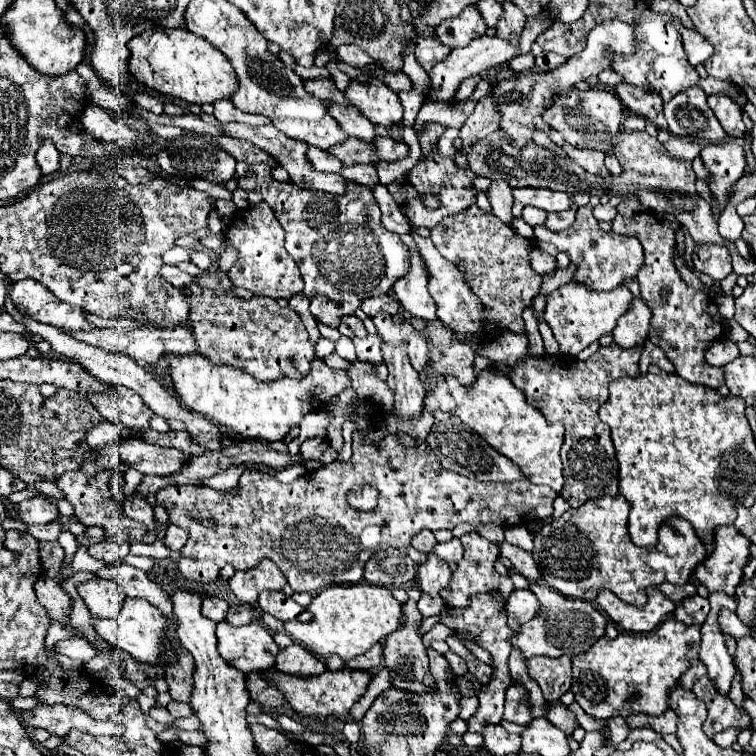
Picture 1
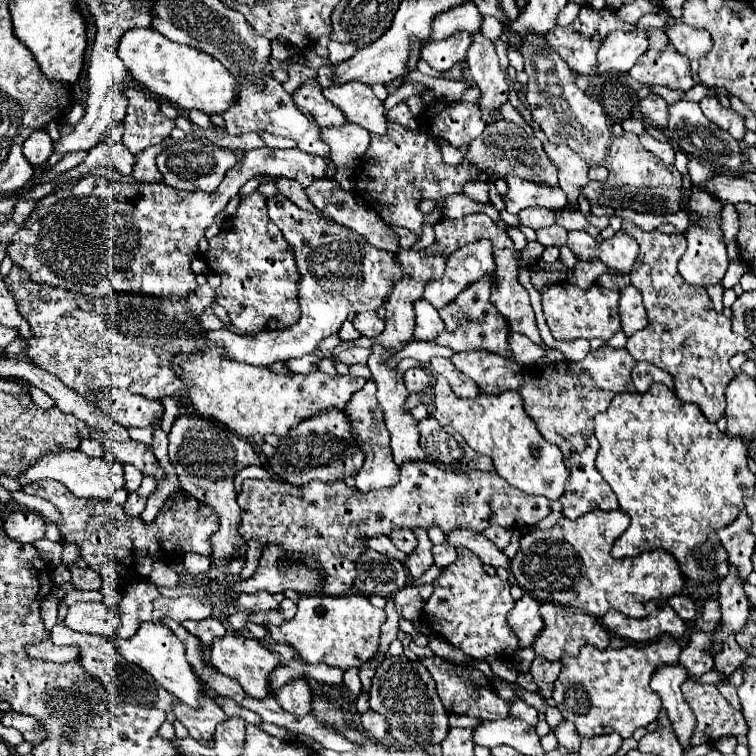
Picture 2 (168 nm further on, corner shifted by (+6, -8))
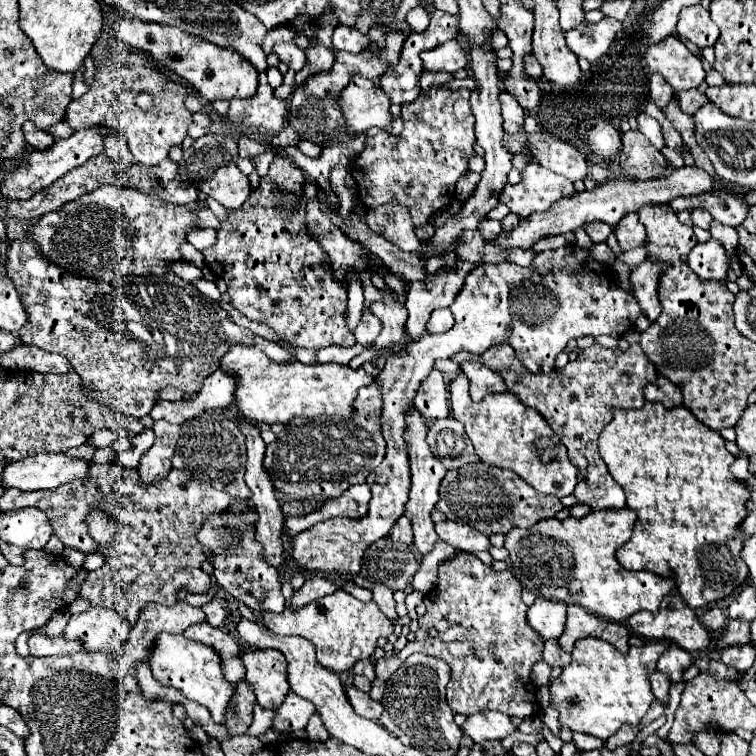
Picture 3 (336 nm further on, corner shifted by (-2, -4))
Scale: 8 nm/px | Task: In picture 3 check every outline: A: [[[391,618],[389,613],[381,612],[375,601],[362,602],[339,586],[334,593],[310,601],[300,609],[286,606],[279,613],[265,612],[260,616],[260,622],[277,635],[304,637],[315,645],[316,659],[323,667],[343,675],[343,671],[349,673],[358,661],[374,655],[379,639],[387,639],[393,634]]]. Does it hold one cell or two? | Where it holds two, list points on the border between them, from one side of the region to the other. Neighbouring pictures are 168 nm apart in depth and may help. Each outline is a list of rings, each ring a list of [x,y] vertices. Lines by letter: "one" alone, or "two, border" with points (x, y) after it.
A: one

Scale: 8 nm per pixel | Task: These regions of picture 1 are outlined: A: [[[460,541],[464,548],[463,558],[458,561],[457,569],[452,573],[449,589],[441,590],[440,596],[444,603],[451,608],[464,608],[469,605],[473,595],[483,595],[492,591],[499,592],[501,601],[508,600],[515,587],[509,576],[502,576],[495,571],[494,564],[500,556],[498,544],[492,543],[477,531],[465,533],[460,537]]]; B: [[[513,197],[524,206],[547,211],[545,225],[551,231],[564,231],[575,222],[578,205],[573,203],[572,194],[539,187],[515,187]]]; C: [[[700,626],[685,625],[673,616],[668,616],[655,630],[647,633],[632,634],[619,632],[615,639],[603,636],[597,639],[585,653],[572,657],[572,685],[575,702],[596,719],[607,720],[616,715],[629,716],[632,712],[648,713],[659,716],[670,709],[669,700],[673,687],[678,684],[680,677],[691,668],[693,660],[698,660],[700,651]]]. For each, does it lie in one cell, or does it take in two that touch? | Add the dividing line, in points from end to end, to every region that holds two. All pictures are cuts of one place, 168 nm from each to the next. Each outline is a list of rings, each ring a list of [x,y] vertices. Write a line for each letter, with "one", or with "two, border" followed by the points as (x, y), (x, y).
A: one
B: two, border (572, 202), (567, 208), (548, 214)
C: one

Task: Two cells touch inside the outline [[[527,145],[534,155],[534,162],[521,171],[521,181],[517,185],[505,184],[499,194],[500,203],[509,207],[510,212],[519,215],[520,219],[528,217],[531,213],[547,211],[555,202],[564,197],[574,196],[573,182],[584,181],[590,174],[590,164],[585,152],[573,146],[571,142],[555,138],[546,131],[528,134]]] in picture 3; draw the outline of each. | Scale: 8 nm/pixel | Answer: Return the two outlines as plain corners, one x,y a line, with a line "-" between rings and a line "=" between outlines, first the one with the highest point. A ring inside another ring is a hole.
541,130
528,134
527,145
537,164
567,180
584,181
590,174
588,156
571,142
=
536,161
529,162
520,173
521,181
517,185
505,184
499,194
500,203
507,205
520,219
547,211
555,202
576,193
572,181
548,171

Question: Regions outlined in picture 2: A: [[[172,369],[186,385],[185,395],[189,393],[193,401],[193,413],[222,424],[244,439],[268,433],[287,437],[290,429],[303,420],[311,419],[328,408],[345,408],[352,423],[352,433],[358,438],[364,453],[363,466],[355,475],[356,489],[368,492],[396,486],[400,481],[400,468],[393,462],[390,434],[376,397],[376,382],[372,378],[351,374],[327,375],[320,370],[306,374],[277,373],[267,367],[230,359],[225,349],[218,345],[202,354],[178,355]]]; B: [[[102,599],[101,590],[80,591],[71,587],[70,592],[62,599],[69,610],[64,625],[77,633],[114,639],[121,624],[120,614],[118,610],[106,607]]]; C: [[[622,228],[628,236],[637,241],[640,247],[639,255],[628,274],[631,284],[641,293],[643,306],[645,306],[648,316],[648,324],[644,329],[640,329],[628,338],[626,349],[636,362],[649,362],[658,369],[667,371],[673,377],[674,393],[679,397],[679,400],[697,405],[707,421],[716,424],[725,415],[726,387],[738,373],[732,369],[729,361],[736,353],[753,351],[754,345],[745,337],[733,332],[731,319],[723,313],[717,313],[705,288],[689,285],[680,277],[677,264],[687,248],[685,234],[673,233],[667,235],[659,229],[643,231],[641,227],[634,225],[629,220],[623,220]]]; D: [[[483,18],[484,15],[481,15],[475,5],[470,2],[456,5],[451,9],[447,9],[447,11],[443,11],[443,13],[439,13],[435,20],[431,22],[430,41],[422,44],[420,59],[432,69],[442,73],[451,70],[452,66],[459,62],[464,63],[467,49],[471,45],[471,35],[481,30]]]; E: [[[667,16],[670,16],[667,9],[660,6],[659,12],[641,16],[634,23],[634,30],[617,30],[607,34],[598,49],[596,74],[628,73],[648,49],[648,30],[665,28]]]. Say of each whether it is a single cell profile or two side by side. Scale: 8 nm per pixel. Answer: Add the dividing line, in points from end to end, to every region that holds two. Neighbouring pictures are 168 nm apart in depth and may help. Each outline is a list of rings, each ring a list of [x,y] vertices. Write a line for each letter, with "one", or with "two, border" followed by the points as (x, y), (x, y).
A: two, border (368, 379), (350, 397), (344, 407)
B: two, border (101, 601), (78, 601), (68, 608)
C: one
D: two, border (470, 35), (465, 31), (457, 31), (451, 36), (440, 40), (430, 40)
E: one

